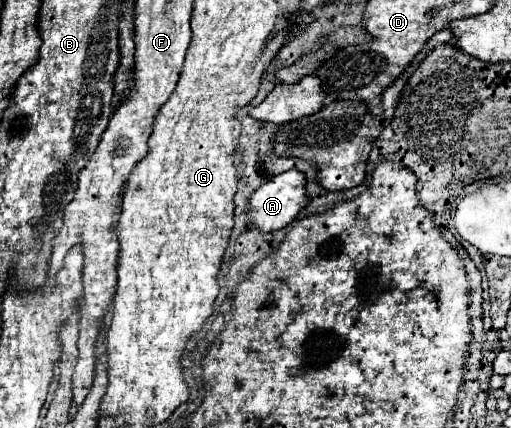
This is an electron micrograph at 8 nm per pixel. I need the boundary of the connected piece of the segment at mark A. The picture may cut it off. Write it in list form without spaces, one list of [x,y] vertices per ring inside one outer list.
[[[290,169],[282,175],[268,179],[256,193],[252,193],[248,225],[250,229],[260,229],[260,231],[282,229],[298,217],[298,213],[308,205],[308,201],[310,201],[310,195],[306,191],[306,175],[298,169]]]

